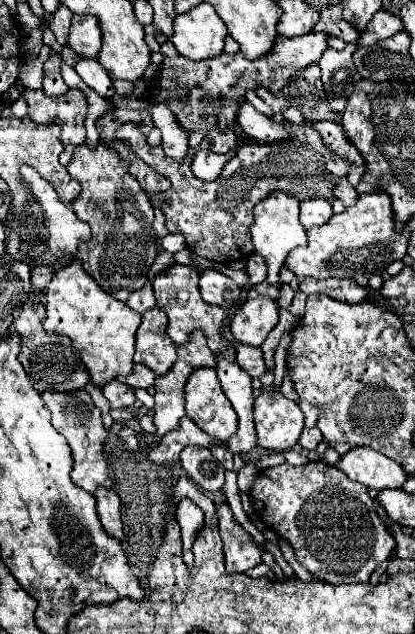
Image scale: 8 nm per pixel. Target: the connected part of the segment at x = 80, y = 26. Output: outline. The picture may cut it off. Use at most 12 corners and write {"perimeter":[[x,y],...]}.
{"perimeter":[[72,16],[68,46],[96,58],[102,30],[96,16]]}

